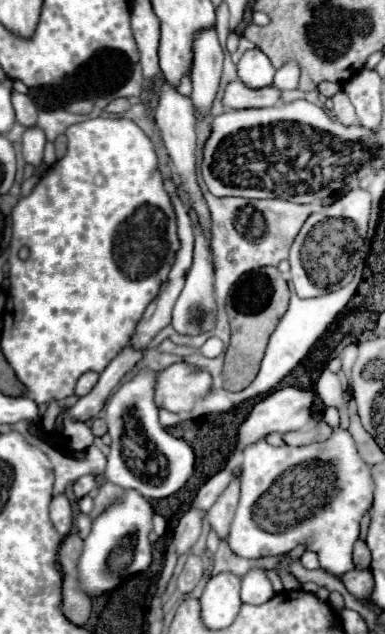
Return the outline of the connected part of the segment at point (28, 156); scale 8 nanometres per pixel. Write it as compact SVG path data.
M31 126L25 130L23 142L21 142L21 146L23 146L21 152L23 152L23 158L27 164L33 164L33 166L41 164L45 142L47 142L47 138L45 138L45 132L41 128Z

